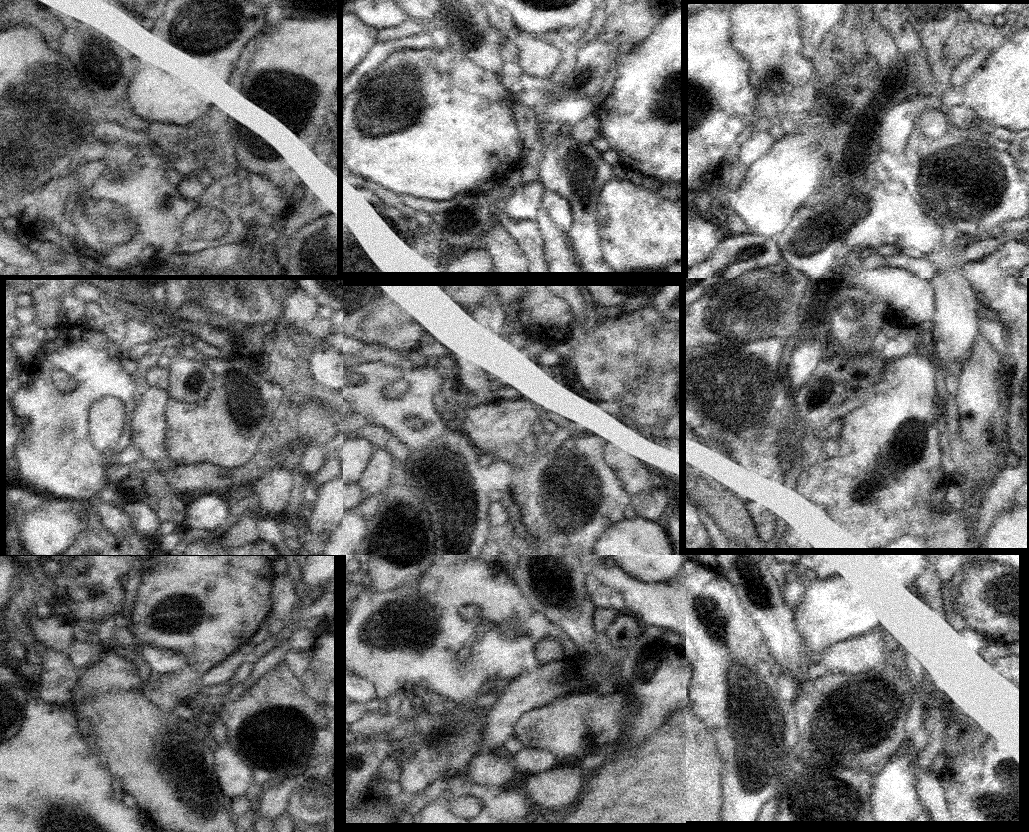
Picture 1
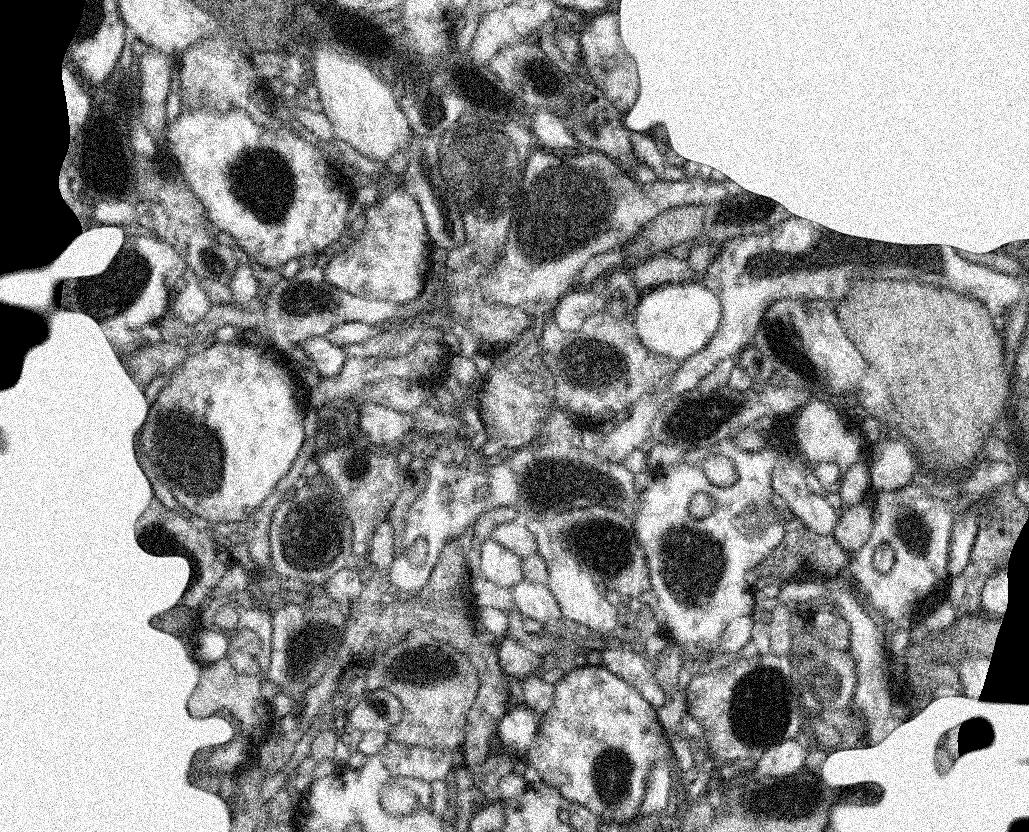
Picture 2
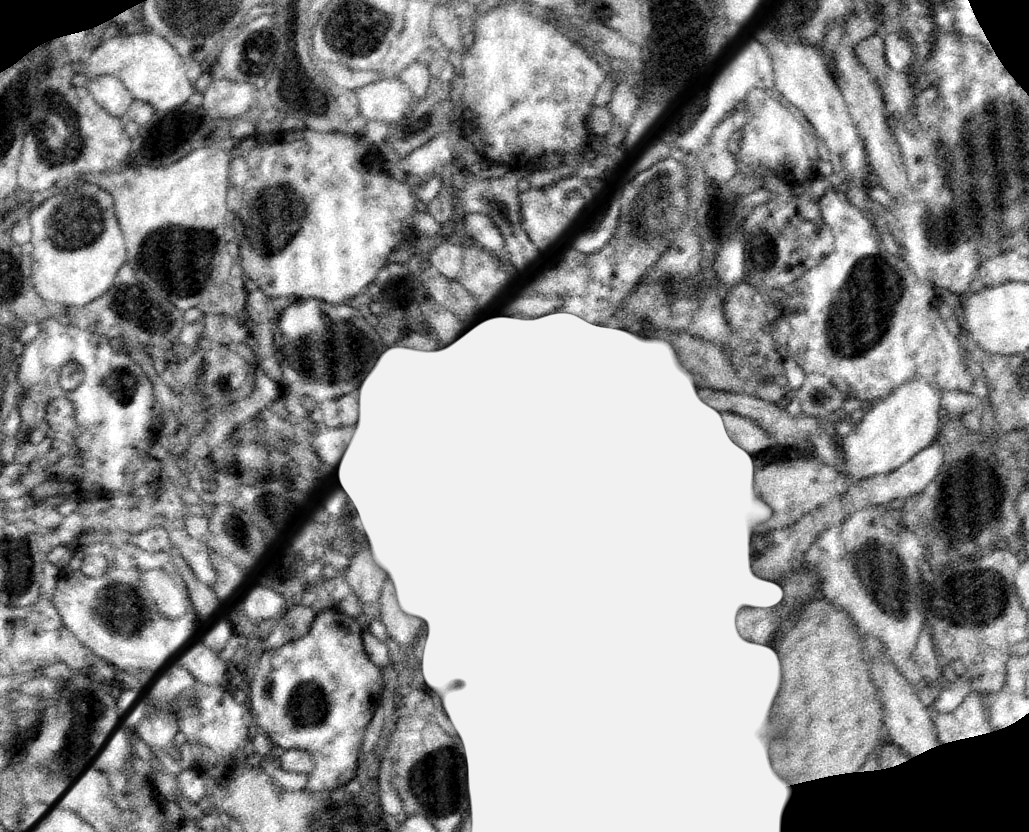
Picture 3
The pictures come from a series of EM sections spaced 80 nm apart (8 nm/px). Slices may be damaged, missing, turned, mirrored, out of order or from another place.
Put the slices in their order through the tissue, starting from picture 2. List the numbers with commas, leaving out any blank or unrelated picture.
2, 1, 3

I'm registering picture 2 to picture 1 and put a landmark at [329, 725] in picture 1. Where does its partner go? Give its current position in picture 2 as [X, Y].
[759, 653]

